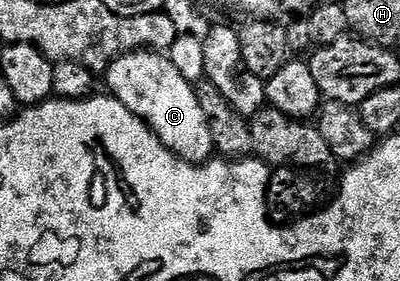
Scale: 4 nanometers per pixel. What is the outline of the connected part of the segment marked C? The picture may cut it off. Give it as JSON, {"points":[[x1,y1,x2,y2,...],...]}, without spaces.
{"points":[[134,50,132,54,119,56,110,64,103,75,103,82,109,85,108,93,120,100,123,108,127,108,136,118,148,124,149,130,162,144,175,156,179,156,188,162,202,163,210,161,214,157,213,141,211,140,211,128,207,124,207,116,197,99,197,91,194,83,189,82,175,68,175,64,168,56,161,52,151,50]]}

